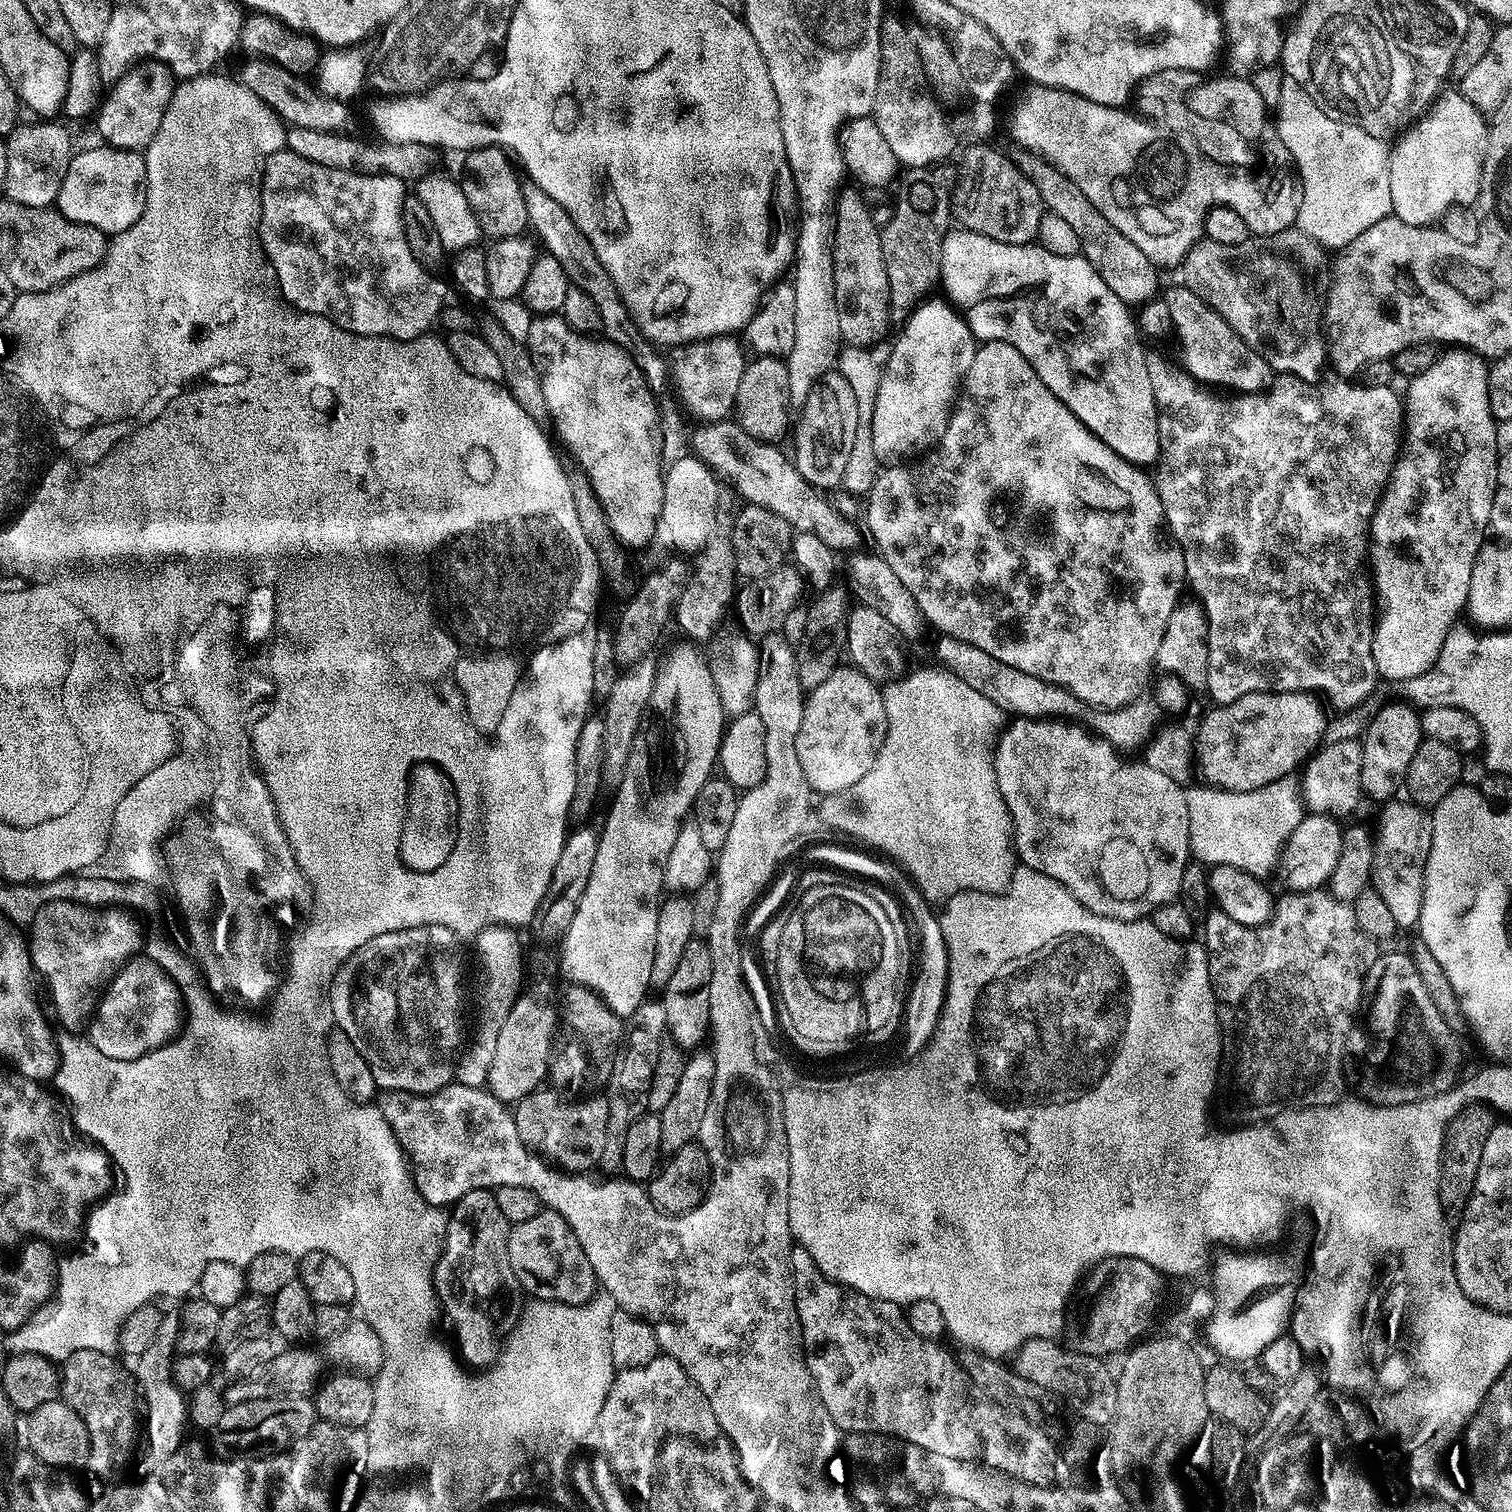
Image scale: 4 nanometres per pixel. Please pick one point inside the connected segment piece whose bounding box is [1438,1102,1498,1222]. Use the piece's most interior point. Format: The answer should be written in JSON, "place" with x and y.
{"place":[1461,1145]}

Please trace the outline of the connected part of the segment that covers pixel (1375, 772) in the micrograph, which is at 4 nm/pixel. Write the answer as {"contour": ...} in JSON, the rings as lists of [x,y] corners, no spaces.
{"contour":[[[1407,702],[1395,703],[1378,710],[1362,737],[1362,793],[1379,802],[1391,801],[1405,787],[1410,762],[1422,739],[1420,712]]]}

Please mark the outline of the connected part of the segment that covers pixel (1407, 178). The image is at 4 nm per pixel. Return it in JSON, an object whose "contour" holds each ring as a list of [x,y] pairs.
{"contour":[[[1452,90],[1442,93],[1419,120],[1391,145],[1388,153],[1391,215],[1410,222],[1410,226],[1431,225],[1445,209],[1468,206],[1482,192],[1480,163],[1486,120],[1481,112],[1460,91]]]}

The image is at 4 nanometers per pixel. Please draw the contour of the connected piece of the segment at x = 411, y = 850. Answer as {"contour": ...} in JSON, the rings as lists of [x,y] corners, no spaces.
{"contour":[[[414,762],[404,773],[402,797],[402,834],[398,838],[396,864],[404,864],[406,872],[426,872],[448,854],[452,823],[457,822],[460,808],[459,789],[440,767],[428,762]]]}

